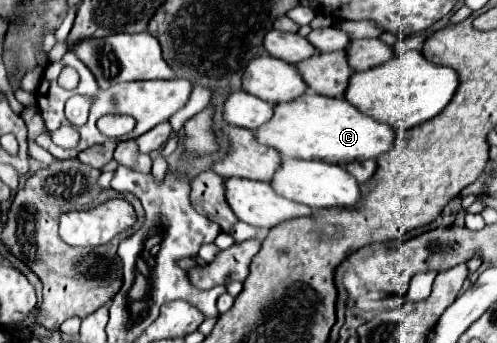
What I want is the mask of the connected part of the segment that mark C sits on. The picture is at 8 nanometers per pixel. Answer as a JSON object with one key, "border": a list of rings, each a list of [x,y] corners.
{"border":[[[308,92],[292,102],[276,104],[272,120],[256,130],[256,138],[266,146],[276,148],[282,158],[348,164],[386,154],[394,144],[394,130],[386,124],[378,124],[378,120],[368,114],[362,114],[344,98],[340,100]]]}

